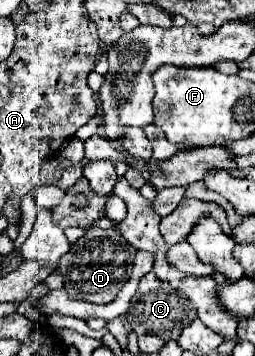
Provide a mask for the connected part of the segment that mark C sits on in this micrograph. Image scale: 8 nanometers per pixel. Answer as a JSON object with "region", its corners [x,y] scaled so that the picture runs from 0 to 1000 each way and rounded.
{"region":[[[584,764],[576,775],[561,775],[545,787],[545,815],[514,848],[514,871],[490,882],[514,927],[537,933],[537,944],[553,938],[624,938],[639,955],[663,949],[694,949],[702,944],[702,921],[725,921],[749,899],[773,893],[765,865],[749,865],[749,848],[733,843],[733,831],[702,826],[702,815],[671,809],[647,792],[624,792],[624,781]]]}

